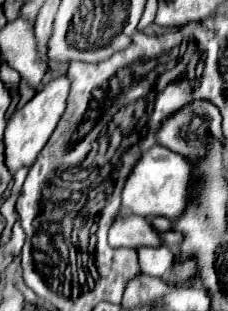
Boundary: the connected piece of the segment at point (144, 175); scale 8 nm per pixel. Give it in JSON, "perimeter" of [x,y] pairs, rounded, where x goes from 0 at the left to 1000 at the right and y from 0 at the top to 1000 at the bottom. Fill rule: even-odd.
{"perimeter":[[[680,466],[592,531],[583,556],[566,563],[548,608],[539,608],[539,685],[610,691],[610,698],[732,698],[750,711],[803,691],[803,666],[820,666],[820,640],[838,640],[838,608],[864,588],[864,563],[846,537],[803,511],[803,498]]]}

